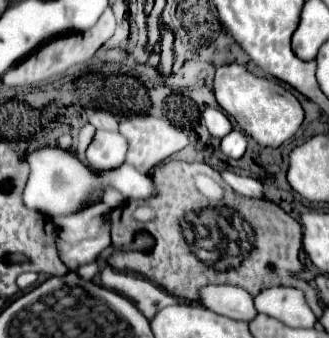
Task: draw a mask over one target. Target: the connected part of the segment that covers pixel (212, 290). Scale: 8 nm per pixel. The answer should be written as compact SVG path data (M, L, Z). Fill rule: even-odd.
M205 285L199 289L199 303L209 311L239 321L251 321L257 315L253 307L253 297L241 287Z

